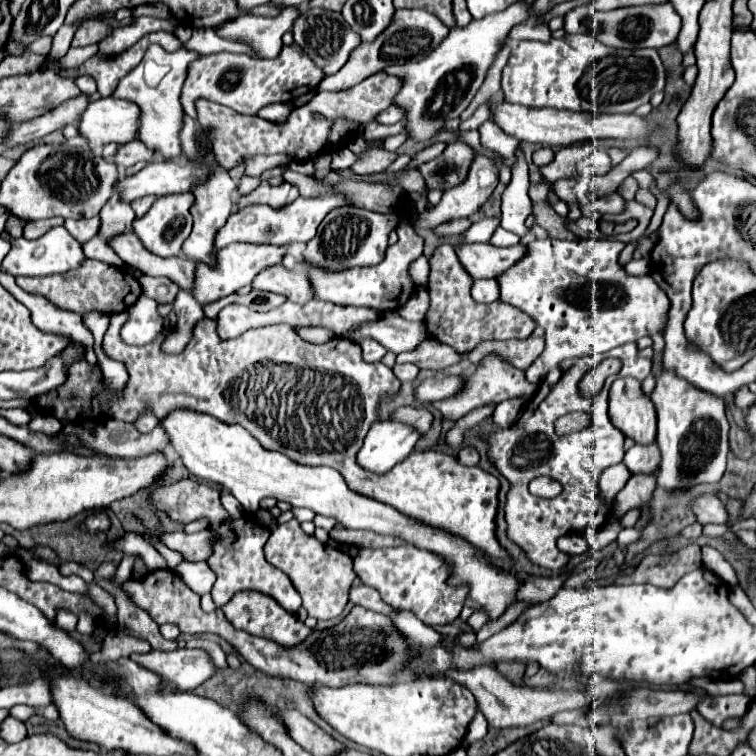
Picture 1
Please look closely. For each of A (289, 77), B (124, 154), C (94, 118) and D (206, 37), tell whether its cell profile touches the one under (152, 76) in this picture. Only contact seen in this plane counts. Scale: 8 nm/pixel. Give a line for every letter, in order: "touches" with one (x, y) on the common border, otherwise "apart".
A: touches (183, 85)
B: touches (151, 148)
C: touches (140, 111)
D: touches (193, 50)

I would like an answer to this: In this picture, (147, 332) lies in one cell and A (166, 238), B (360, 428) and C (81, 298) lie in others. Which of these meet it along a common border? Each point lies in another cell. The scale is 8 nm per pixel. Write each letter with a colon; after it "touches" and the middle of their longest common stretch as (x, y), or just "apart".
A: apart
B: touches (132, 344)
C: touches (134, 302)

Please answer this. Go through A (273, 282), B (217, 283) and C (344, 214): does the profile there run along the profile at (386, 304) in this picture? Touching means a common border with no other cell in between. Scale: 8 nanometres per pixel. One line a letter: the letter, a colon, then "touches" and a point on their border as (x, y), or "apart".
A: touches (310, 280)
B: apart
C: touches (351, 267)

